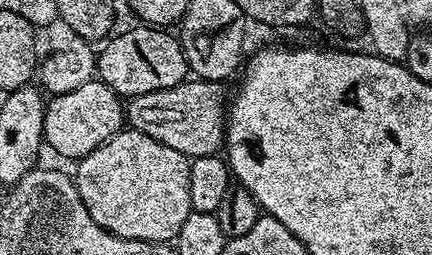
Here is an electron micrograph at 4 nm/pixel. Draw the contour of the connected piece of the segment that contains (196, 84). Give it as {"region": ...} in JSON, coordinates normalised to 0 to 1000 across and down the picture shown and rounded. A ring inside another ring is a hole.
{"region":[[[433,306],[421,329],[350,369],[310,376],[294,408],[294,486],[310,518],[329,518],[396,588],[433,616],[500,612],[521,561],[525,361],[519,325],[484,325],[470,310]]]}

